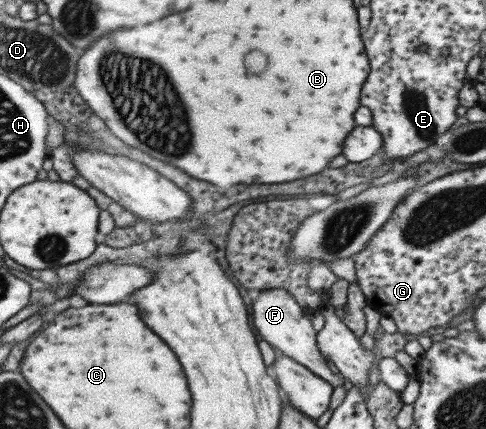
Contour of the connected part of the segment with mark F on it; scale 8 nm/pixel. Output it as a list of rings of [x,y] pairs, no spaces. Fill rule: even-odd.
[[[270,288],[270,290],[260,291],[258,298],[254,300],[252,305],[254,328],[275,351],[302,364],[313,374],[332,385],[332,388],[342,386],[344,385],[344,378],[337,376],[330,370],[327,359],[320,353],[316,336],[317,331],[312,327],[308,313],[296,302],[296,298],[292,294],[288,294],[284,288]]]

